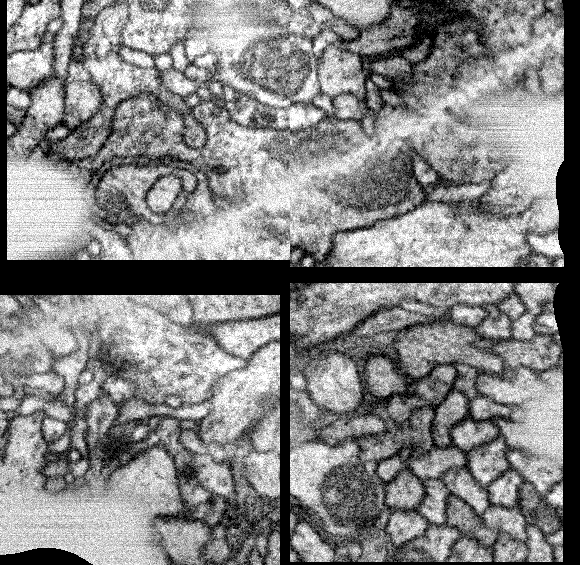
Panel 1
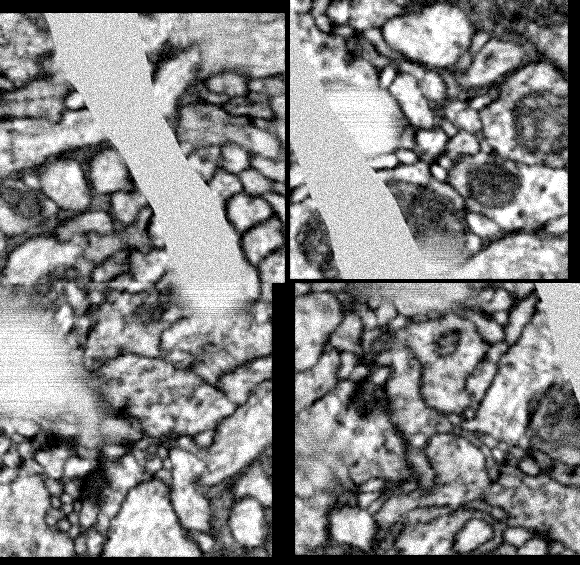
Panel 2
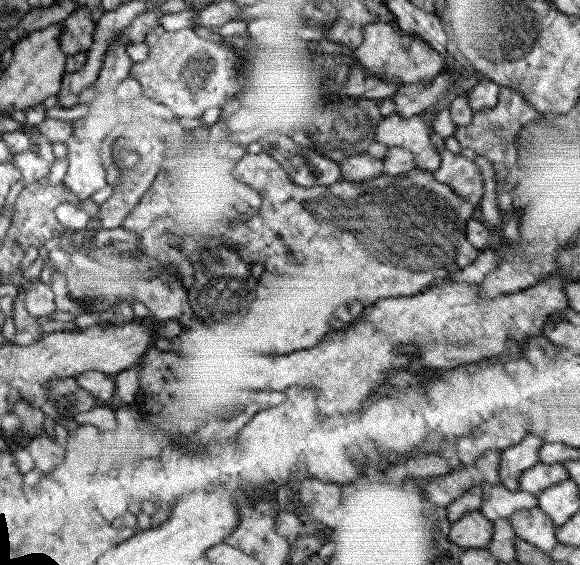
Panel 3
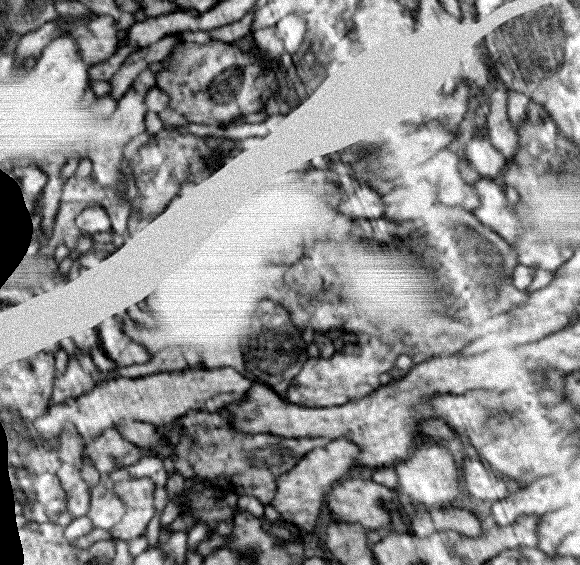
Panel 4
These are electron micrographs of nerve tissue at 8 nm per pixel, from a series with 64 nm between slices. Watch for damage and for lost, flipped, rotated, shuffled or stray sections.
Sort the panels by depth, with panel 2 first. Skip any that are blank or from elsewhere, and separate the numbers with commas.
2, 1, 3, 4

